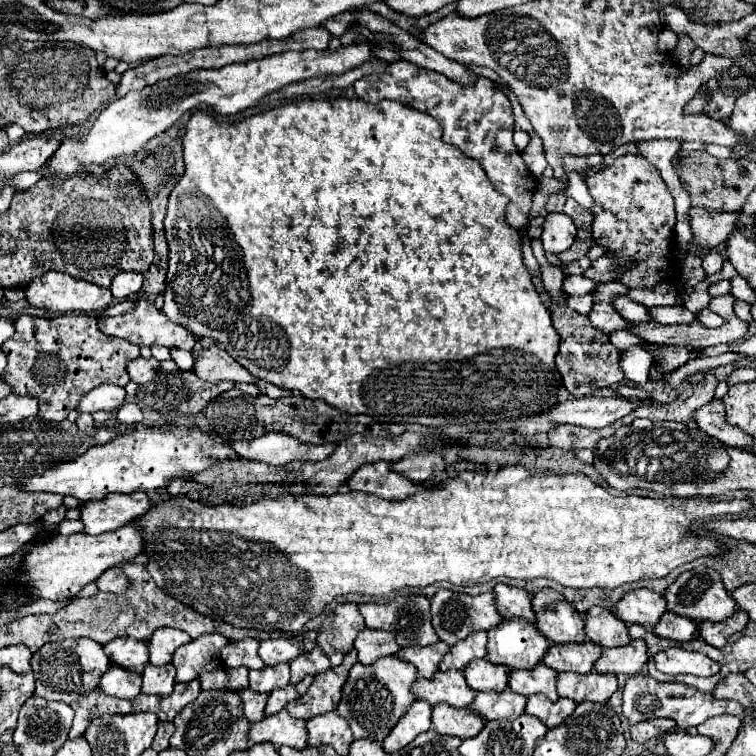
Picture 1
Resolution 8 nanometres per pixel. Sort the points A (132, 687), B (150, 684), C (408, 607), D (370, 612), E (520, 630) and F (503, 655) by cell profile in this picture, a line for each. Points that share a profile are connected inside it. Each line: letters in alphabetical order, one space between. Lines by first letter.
A
B
C D
E F

